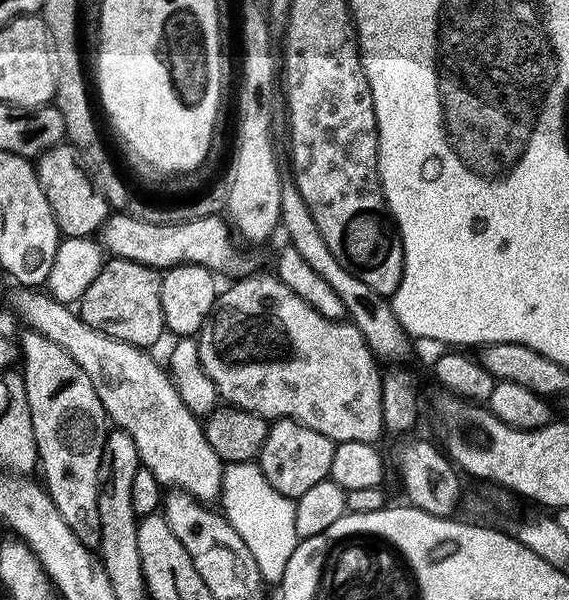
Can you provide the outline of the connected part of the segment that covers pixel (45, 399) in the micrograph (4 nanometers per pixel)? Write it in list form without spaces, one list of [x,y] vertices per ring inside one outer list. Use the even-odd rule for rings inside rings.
[[[24,331],[18,349],[24,355],[22,384],[28,400],[30,423],[34,427],[39,472],[44,472],[43,488],[66,519],[66,527],[83,545],[100,544],[98,495],[100,494],[100,464],[102,451],[110,432],[110,418],[90,383],[90,375],[58,343],[35,331]]]

